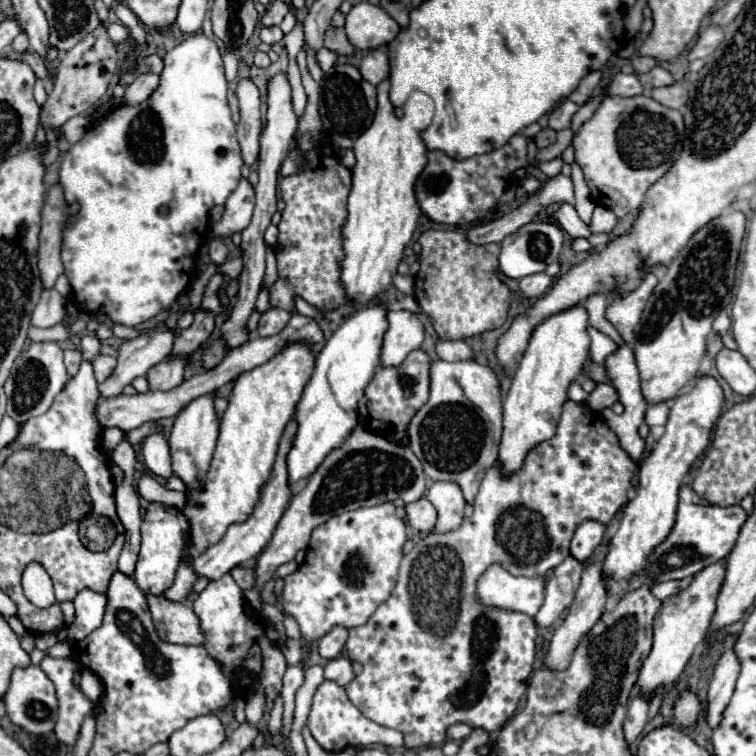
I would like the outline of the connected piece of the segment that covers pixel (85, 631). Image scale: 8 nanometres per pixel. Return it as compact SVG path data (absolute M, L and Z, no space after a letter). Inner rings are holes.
M83 589L77 593L73 605L77 613L75 621L67 627L69 631L67 641L81 641L103 623L107 609L107 595L93 589Z

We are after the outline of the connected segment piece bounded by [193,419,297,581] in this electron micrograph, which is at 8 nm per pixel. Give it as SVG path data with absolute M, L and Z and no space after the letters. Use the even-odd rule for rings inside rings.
M291 419L287 423L287 427L285 427L285 433L283 433L281 441L279 441L277 461L275 461L273 473L271 473L265 489L261 491L261 499L257 503L257 509L251 513L251 517L249 517L249 521L245 521L245 525L231 525L227 529L225 537L217 545L209 547L203 555L199 555L197 559L193 559L193 569L195 569L197 577L207 577L209 581L215 581L215 579L223 577L225 573L229 573L235 565L241 565L241 563L257 557L263 551L263 547L271 541L273 531L275 531L279 519L283 517L289 501L293 499L293 489L289 485L289 475L287 475L287 455L289 455L289 451L293 447L295 433L297 433L297 421Z

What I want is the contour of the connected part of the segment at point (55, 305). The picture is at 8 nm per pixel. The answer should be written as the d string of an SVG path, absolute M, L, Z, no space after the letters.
M45 289L33 311L31 325L35 327L53 327L65 317L65 299L55 289Z

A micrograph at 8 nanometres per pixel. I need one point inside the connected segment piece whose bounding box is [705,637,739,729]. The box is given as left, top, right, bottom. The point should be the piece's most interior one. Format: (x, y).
(723, 682)

